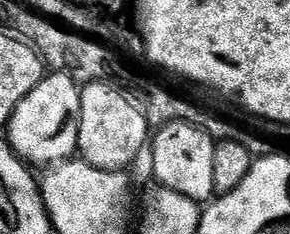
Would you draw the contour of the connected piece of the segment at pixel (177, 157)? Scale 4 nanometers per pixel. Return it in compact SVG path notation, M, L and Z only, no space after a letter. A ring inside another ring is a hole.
M170 123L158 128L149 143L151 171L155 174L154 182L158 186L173 189L173 193L181 193L185 197L196 201L204 201L203 199L207 198L207 200L210 200L215 195L215 186L213 185L213 153L215 152L215 144L216 140L191 123Z

